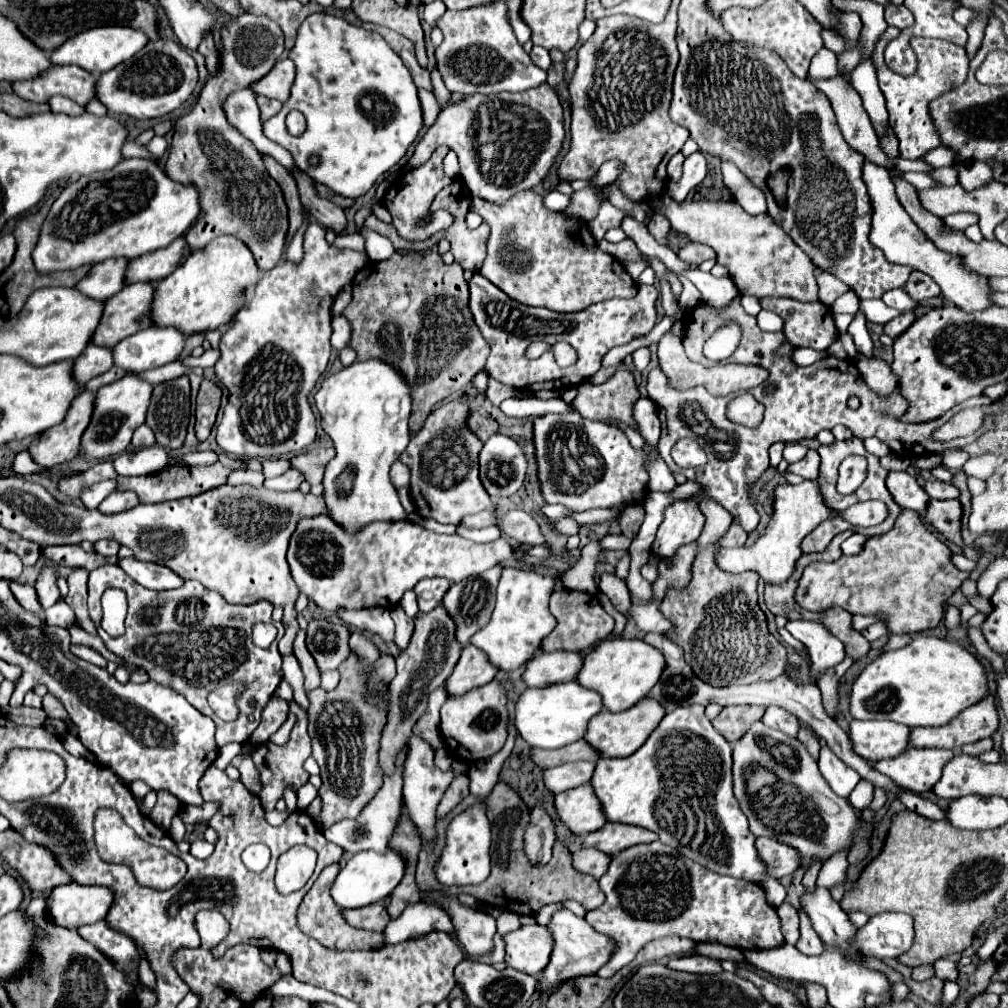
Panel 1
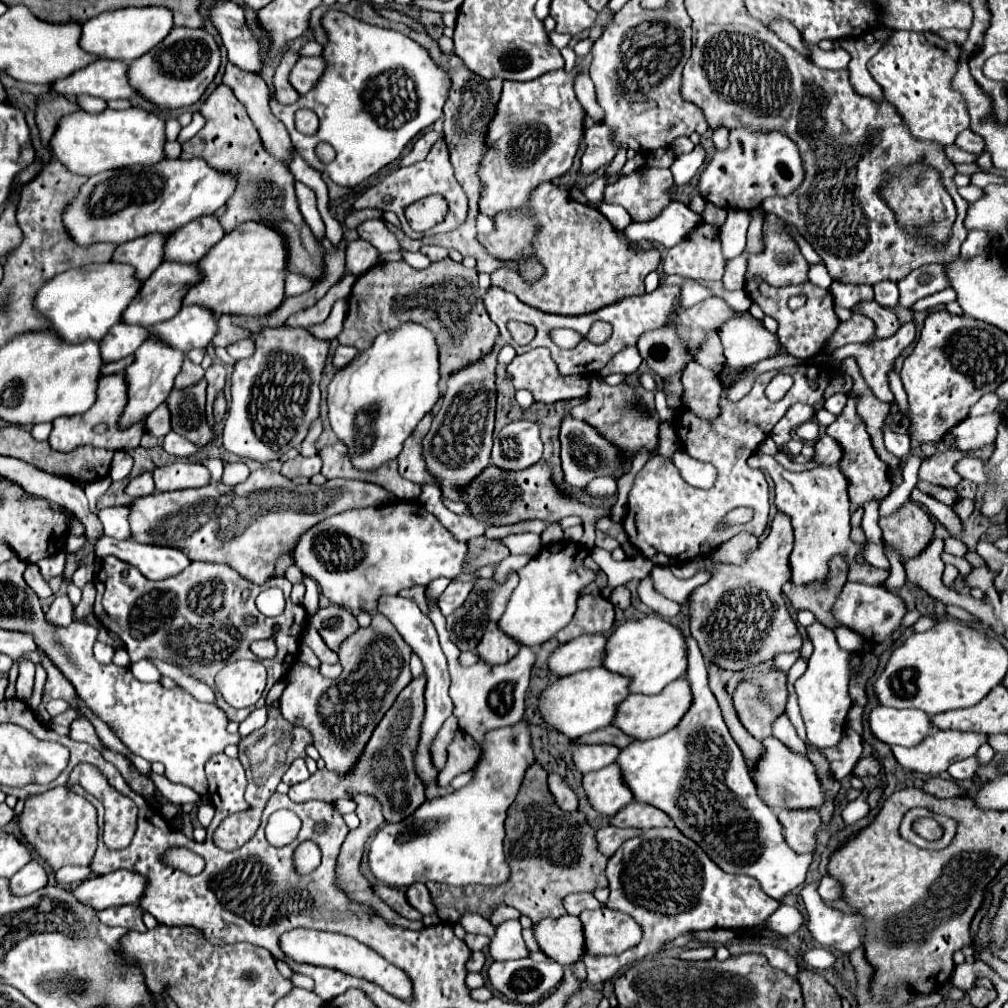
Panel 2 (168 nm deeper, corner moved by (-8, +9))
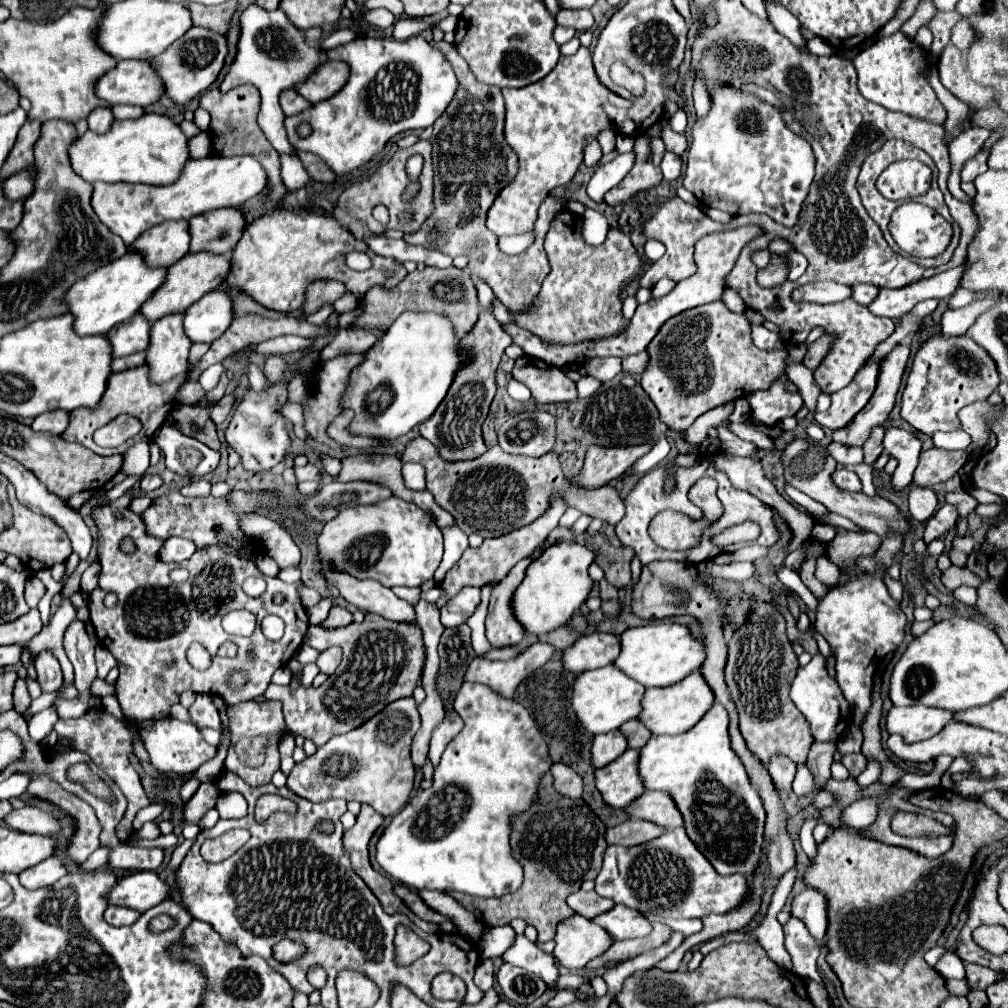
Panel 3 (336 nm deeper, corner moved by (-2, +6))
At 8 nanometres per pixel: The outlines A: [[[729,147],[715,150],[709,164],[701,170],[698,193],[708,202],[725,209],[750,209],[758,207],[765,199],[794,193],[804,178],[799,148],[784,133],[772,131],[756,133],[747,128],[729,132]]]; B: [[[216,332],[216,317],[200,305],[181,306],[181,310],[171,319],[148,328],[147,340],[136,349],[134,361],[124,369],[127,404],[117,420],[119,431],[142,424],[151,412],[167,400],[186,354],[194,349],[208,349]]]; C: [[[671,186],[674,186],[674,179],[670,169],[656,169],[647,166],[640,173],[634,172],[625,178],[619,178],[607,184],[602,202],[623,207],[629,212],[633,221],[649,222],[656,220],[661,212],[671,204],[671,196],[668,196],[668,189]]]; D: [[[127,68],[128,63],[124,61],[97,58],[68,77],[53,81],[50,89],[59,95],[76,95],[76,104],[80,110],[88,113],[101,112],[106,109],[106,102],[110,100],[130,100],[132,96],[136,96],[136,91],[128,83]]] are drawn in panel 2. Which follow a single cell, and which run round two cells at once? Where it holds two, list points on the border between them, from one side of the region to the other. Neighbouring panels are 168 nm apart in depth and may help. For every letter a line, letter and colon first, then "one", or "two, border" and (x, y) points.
A: one
B: two, border (148, 338), (160, 340), (164, 344), (176, 348), (185, 354)
C: one
D: two, border (77, 96), (80, 93), (85, 93), (103, 98), (106, 101)

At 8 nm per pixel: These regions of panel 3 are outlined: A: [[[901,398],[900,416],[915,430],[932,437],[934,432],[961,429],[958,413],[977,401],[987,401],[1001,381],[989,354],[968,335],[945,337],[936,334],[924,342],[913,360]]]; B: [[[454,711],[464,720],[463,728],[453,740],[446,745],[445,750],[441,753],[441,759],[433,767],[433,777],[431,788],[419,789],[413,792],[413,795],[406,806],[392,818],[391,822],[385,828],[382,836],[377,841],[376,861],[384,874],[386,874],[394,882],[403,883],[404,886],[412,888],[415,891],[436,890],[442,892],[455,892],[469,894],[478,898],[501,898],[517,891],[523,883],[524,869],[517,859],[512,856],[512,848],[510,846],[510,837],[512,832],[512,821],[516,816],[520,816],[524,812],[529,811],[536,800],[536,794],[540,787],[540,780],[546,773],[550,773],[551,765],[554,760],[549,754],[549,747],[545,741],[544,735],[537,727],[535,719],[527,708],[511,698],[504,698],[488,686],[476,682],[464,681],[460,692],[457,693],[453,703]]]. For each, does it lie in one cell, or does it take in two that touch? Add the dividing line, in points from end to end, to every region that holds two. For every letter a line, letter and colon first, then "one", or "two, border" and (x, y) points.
A: one
B: one

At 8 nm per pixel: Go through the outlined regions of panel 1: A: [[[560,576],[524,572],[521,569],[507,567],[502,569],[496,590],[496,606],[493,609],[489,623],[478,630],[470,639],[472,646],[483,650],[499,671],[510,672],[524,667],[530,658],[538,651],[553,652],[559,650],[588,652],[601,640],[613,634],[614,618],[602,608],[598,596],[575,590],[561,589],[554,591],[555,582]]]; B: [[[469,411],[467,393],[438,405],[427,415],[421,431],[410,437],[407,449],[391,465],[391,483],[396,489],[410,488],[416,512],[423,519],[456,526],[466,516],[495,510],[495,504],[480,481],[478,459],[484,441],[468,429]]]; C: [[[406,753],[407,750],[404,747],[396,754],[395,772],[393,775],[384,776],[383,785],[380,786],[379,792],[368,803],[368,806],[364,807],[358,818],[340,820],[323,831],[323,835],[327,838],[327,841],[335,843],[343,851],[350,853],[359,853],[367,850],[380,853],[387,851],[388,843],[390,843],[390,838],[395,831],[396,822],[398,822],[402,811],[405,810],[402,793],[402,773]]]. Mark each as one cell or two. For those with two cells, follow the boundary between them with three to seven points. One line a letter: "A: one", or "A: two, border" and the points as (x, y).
A: two, border (554, 591), (549, 597), (549, 608), (555, 618), (556, 625), (540, 642), (540, 650)
B: two, border (398, 460), (408, 467), (409, 487)
C: one

